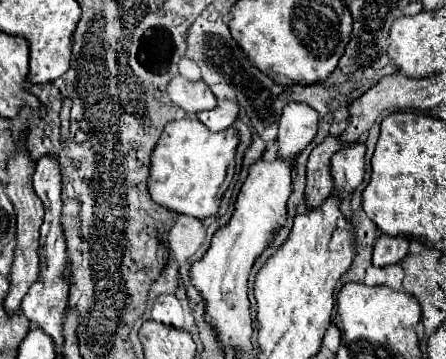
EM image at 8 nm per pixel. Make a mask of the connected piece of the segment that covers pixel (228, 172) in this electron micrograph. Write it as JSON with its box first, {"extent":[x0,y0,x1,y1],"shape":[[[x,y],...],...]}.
{"extent":[148,100,238,220],"shape":[[[220,100],[216,108],[198,112],[196,116],[198,118],[184,118],[166,124],[150,158],[148,192],[156,204],[202,220],[218,212],[220,198],[234,176],[238,132],[230,126],[238,118],[238,104],[232,100]]]}

